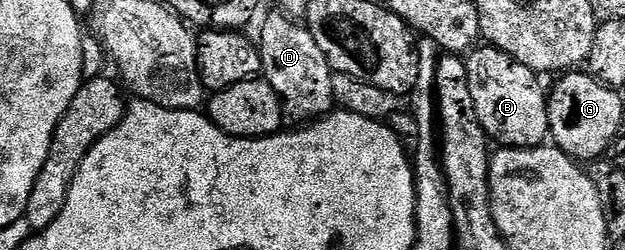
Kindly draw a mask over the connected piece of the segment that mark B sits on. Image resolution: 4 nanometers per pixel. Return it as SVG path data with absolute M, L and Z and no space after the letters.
M479 45L466 56L467 72L469 73L469 93L473 93L473 109L477 109L477 121L485 129L488 140L499 142L503 147L542 147L548 142L549 109L547 108L548 92L543 91L540 76L529 65L521 65L509 53L490 45Z

